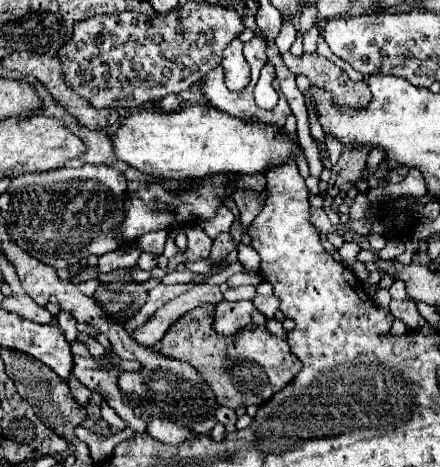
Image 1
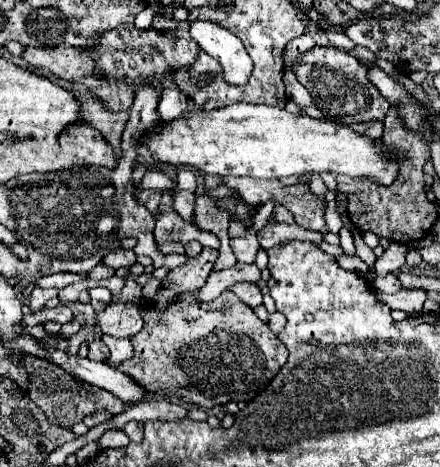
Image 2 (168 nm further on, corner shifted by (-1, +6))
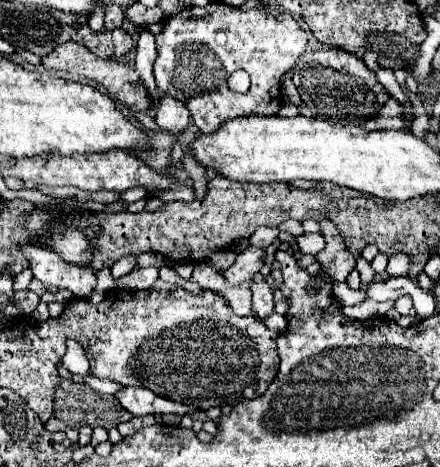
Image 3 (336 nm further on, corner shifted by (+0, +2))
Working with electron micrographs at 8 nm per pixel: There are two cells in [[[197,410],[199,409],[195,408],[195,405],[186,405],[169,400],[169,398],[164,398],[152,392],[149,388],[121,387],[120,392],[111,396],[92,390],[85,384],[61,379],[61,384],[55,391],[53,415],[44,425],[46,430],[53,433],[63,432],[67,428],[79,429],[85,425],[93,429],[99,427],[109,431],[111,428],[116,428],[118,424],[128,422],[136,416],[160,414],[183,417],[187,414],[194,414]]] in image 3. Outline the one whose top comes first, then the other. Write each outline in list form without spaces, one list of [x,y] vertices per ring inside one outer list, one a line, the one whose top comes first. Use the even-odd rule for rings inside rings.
[[[61,379],[61,384],[55,391],[53,415],[44,425],[46,430],[53,433],[63,432],[67,428],[79,429],[85,425],[93,429],[99,427],[109,431],[131,418],[133,418],[132,414],[119,404],[115,396],[101,394],[85,384]]]
[[[121,387],[120,392],[115,393],[115,398],[132,414],[132,417],[147,416],[147,414],[183,417],[199,410],[195,405],[186,405],[164,398],[149,388]]]

